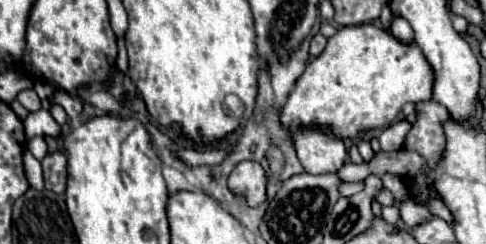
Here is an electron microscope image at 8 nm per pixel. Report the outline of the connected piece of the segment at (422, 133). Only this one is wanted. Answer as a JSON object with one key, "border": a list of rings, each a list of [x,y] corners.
{"border":[[[427,100],[415,104],[417,120],[413,122],[403,148],[409,152],[417,152],[427,168],[435,170],[445,152],[445,132],[443,124],[451,120],[451,114],[439,102]]]}

